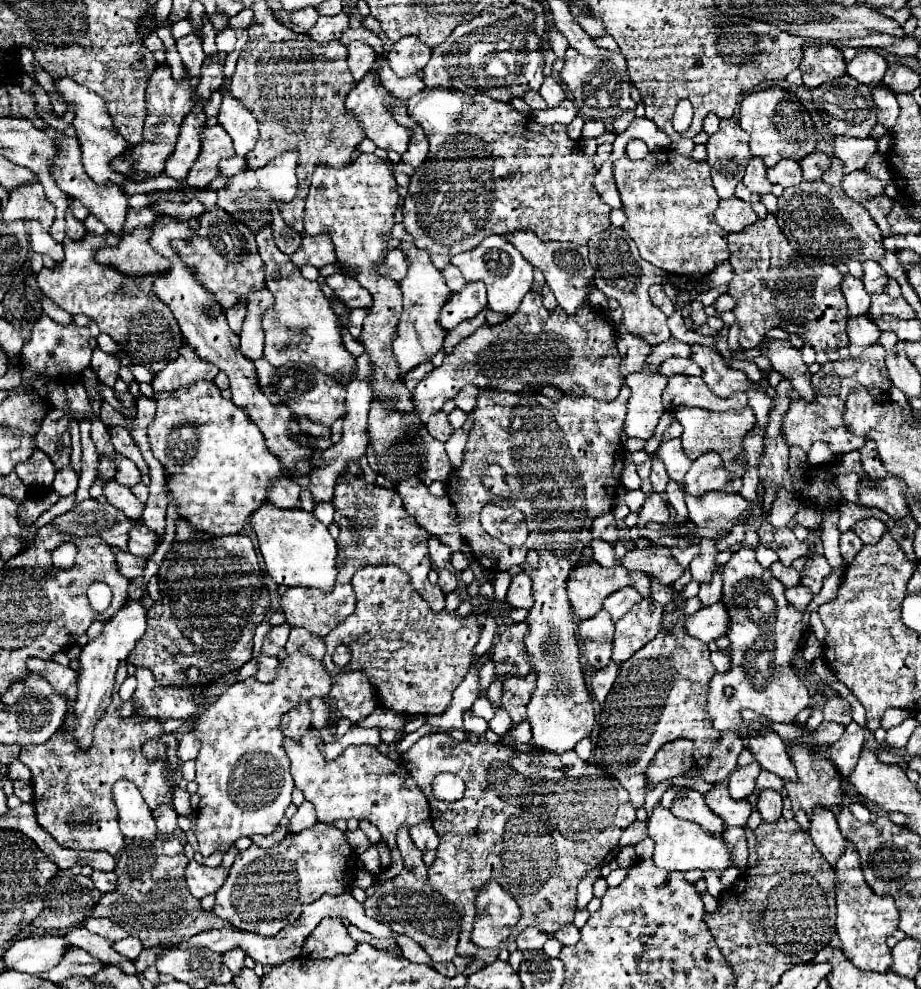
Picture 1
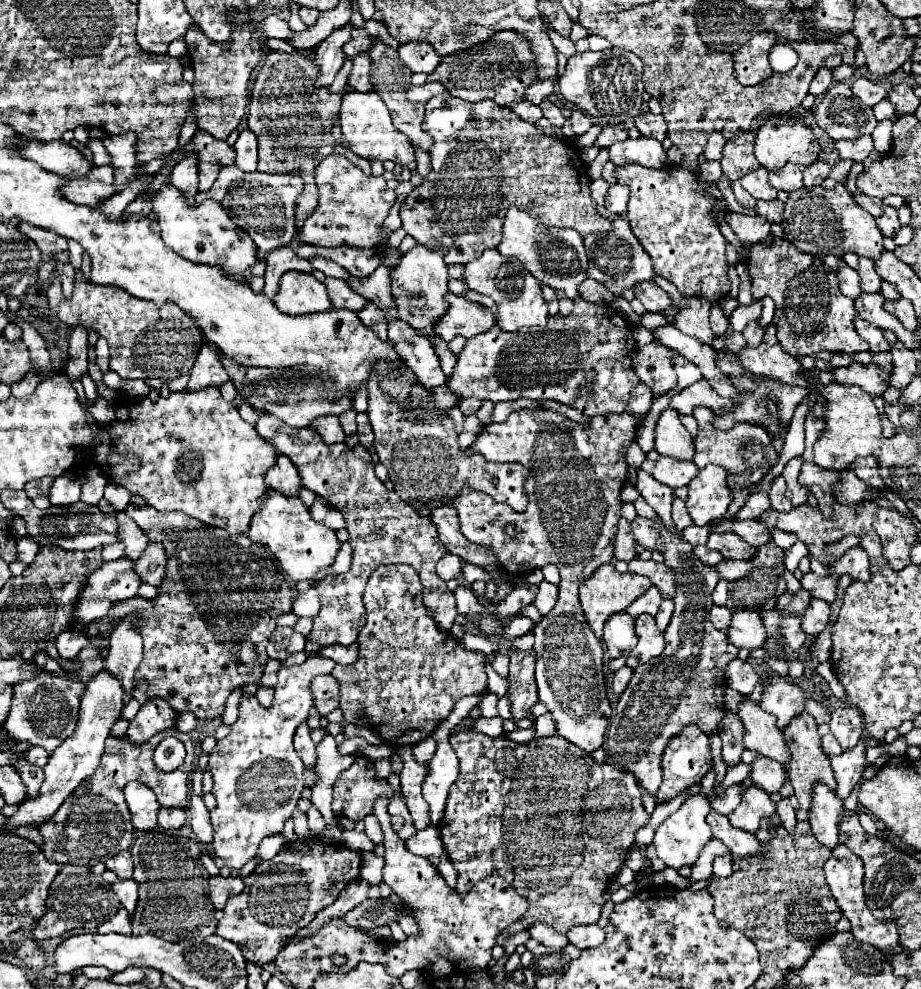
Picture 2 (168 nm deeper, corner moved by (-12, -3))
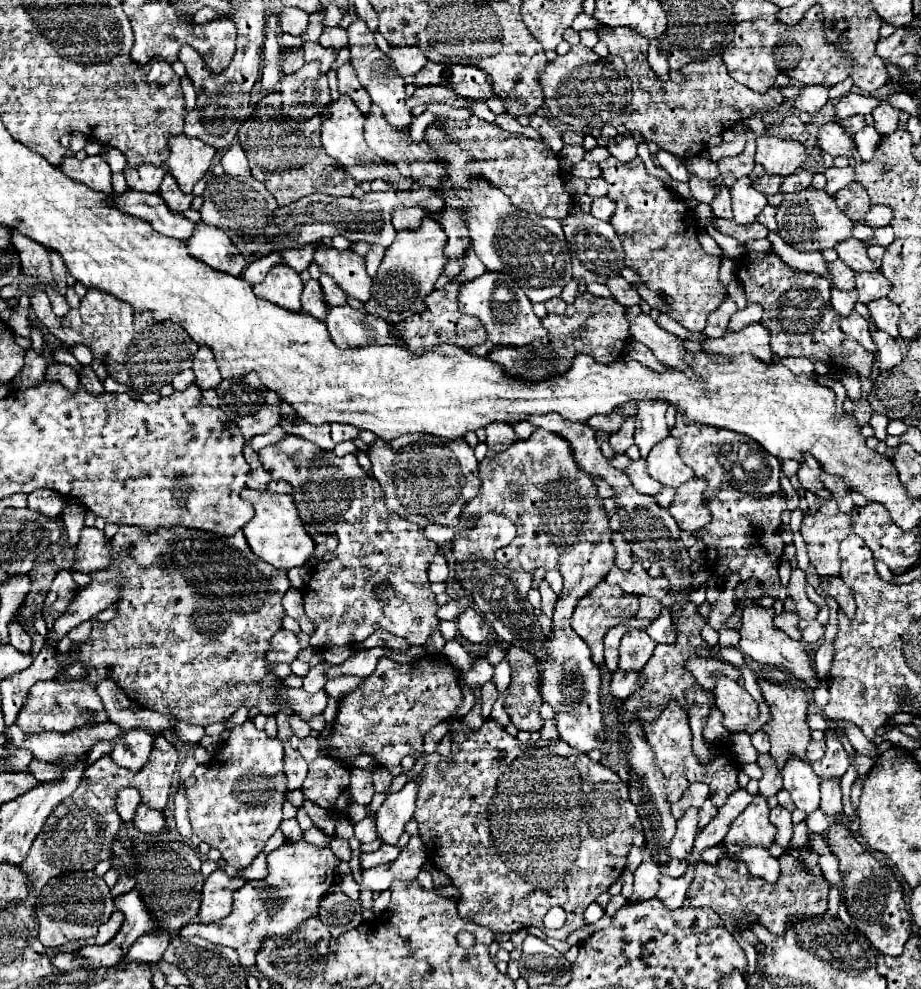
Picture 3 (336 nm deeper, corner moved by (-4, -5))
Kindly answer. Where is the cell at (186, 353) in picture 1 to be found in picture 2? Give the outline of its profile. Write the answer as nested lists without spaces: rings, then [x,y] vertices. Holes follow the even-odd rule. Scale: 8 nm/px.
[[[201,346],[201,352],[205,352],[207,358],[191,368],[187,390],[201,390],[201,386],[223,386],[229,380],[219,362],[219,356],[209,346]]]

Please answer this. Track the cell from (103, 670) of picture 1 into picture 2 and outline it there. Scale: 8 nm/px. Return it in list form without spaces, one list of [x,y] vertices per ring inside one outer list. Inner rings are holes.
[[[101,670],[97,672],[87,688],[85,694],[81,698],[81,708],[79,708],[79,722],[75,732],[63,740],[63,744],[51,752],[49,762],[45,764],[45,780],[41,784],[39,796],[35,800],[25,800],[21,804],[21,808],[17,810],[15,816],[7,818],[7,828],[13,830],[17,826],[29,826],[29,824],[43,824],[45,820],[49,820],[53,816],[53,812],[57,812],[57,808],[63,804],[63,800],[85,780],[89,778],[97,766],[101,764],[101,754],[105,748],[105,738],[111,732],[111,726],[117,722],[117,718],[121,716],[121,708],[123,708],[123,688],[119,682],[119,676],[109,672],[109,670]]]

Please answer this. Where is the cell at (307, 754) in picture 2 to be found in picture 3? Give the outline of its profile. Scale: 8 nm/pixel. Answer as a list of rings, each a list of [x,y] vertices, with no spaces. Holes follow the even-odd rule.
[[[289,744],[285,748],[285,760],[283,760],[285,776],[287,776],[287,792],[299,790],[305,776],[307,776],[307,762],[299,752],[295,752]]]

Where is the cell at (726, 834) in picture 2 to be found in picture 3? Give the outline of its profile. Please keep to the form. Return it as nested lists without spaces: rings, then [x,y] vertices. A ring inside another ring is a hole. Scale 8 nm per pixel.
[[[745,848],[735,858],[745,862],[753,876],[763,878],[769,884],[773,884],[779,878],[779,874],[781,874],[779,862],[765,848]]]

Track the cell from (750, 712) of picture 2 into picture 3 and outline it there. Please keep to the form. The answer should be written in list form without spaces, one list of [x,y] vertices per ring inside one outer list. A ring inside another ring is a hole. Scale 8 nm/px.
[[[719,674],[713,694],[715,706],[723,712],[723,726],[729,732],[745,732],[747,724],[759,716],[757,702],[733,678]]]

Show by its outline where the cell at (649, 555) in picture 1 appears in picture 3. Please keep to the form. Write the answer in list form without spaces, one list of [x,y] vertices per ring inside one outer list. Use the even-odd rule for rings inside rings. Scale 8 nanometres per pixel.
[[[635,562],[633,568],[627,572],[613,566],[609,570],[609,574],[605,576],[605,580],[613,586],[619,586],[625,594],[635,594],[635,596],[643,594],[643,596],[649,596],[655,600],[661,600],[663,596],[666,596],[665,586],[670,586],[664,577],[651,578],[639,562]]]

